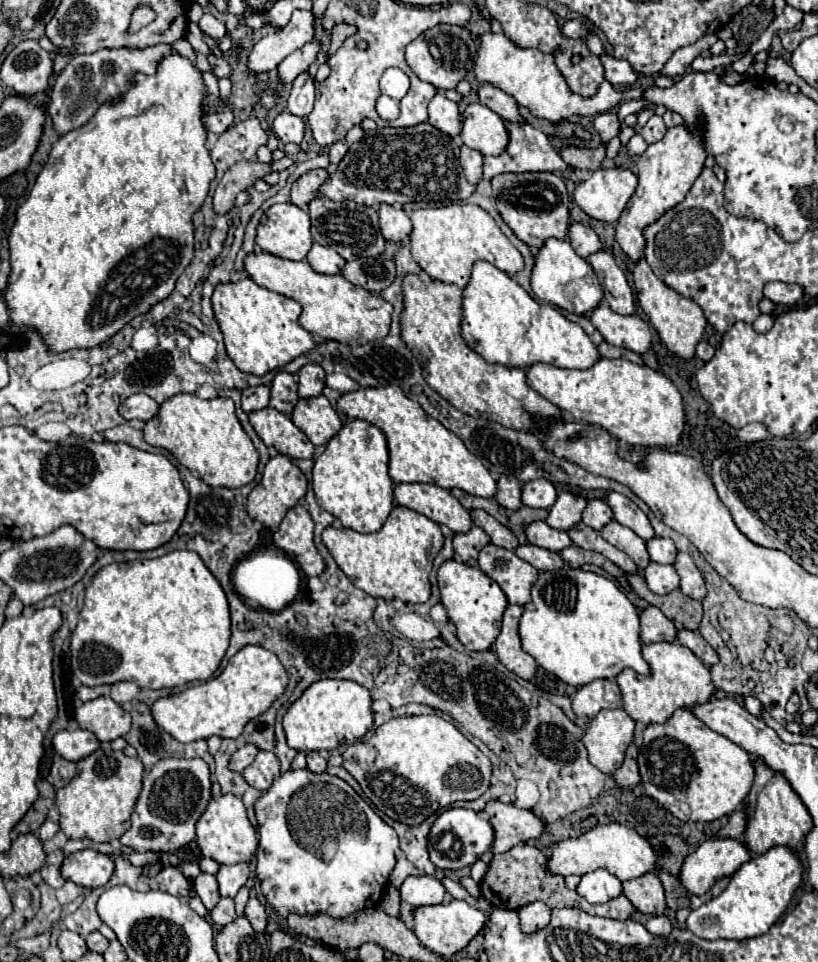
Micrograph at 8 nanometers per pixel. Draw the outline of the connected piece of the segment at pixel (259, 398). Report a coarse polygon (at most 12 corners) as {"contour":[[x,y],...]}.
{"contour":[[268,385],[242,391],[244,413],[266,409]]}

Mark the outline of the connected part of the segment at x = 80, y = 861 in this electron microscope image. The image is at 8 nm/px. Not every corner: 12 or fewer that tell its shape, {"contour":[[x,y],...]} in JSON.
{"contour":[[94,849],[68,855],[62,877],[86,889],[104,887],[114,859]]}

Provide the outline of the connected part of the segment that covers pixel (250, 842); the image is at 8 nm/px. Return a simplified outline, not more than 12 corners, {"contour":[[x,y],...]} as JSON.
{"contour":[[234,795],[212,799],[196,823],[202,857],[250,863],[258,835]]}

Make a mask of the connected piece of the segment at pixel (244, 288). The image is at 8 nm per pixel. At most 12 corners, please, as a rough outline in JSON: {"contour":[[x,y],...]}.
{"contour":[[250,277],[218,285],[226,351],[262,377],[310,351],[300,303]]}

